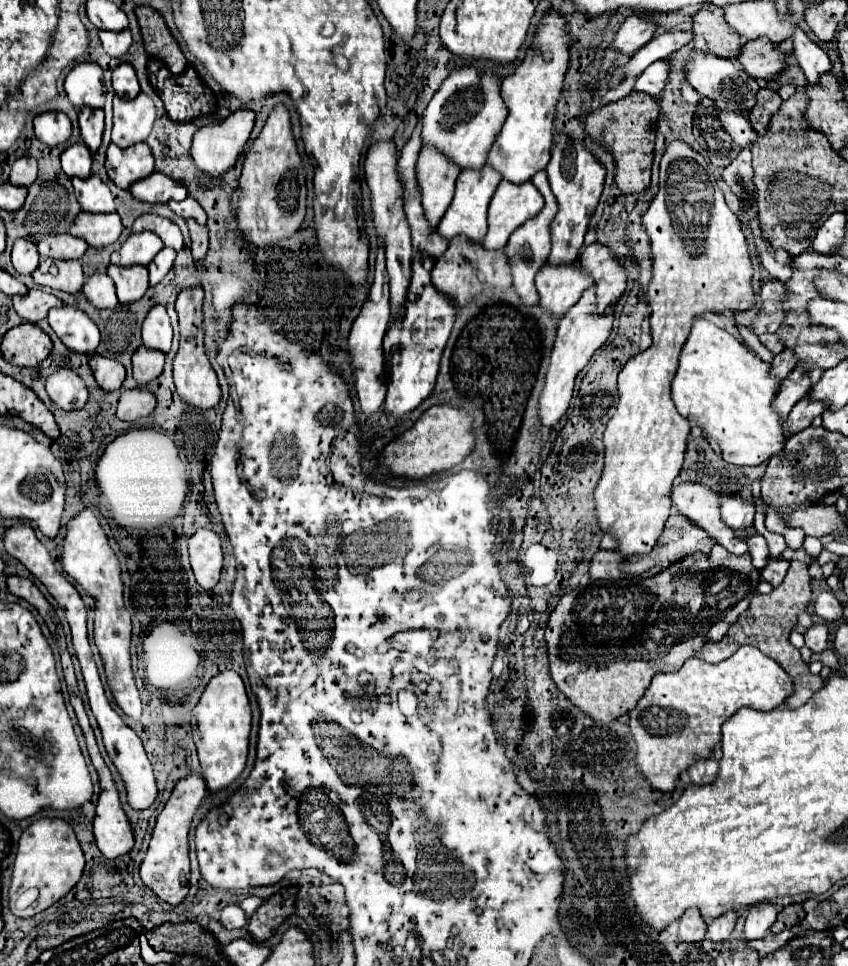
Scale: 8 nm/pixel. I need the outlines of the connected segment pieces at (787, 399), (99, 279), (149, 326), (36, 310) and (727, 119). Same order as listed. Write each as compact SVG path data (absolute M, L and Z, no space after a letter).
M797 365L781 383L781 393L777 395L773 407L777 409L777 413L781 415L781 419L785 419L789 415L789 411L793 409L793 405L805 397L809 393L811 381L809 381L809 373L805 371L805 365Z
M93 273L91 277L87 277L83 285L83 293L97 309L115 307L119 303L115 295L115 285L107 273Z
M155 305L143 321L143 343L149 349L167 353L171 347L171 323L165 305Z
M31 289L27 295L15 295L13 297L13 307L19 313L23 321L37 323L39 319L47 317L47 311L51 307L61 307L61 299L57 299L51 293L45 293L41 289Z
M725 113L725 117L721 117L721 129L725 129L725 133L729 133L729 141L733 141L733 153L743 151L745 147L749 149L753 147L753 141L757 141L757 133L751 123L739 113Z

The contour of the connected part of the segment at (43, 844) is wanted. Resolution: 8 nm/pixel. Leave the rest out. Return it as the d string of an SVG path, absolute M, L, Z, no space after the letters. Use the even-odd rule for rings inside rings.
M39 819L35 823L31 823L19 839L19 853L15 859L13 881L11 881L11 889L9 889L11 911L17 917L33 917L33 915L45 911L55 901L65 897L79 883L83 869L85 869L85 857L83 857L79 841L75 837L75 831L67 821L63 821L63 819ZM31 887L39 889L39 899L31 907L27 907L25 911L17 911L15 909L17 897Z

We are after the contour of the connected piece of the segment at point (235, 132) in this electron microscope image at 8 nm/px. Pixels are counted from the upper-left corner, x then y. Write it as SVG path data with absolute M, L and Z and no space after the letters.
M237 109L235 113L221 119L219 123L209 123L209 125L201 127L193 135L193 147L191 147L191 155L197 163L197 167L213 177L223 175L237 161L239 153L243 151L243 145L247 143L249 135L251 135L253 121L255 121L255 113L251 109Z

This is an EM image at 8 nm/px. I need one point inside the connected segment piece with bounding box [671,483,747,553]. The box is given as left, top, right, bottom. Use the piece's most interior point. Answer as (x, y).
(700, 503)

